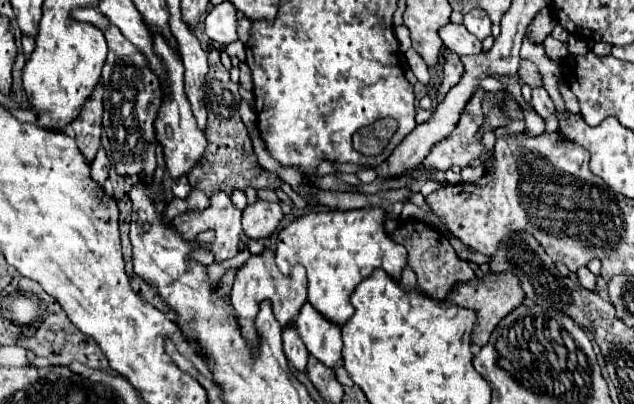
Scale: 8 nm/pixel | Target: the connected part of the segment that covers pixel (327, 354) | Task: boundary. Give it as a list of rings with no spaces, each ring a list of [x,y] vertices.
[[[305,304],[295,318],[295,326],[307,352],[319,362],[333,368],[341,360],[341,328],[317,314],[315,308]]]

